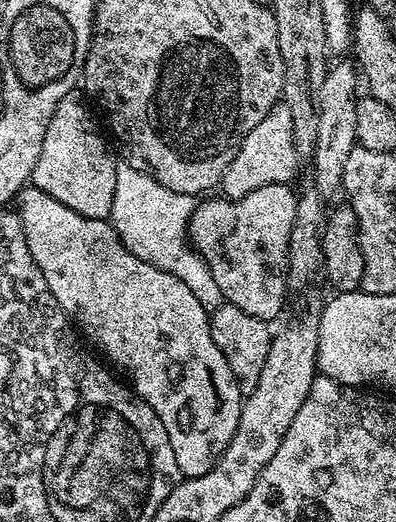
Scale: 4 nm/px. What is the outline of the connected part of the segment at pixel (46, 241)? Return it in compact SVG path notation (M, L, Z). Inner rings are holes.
M31 183L25 185L20 191L18 212L22 219L22 231L26 235L26 247L30 247L30 255L34 255L34 263L38 263L38 267L46 279L46 287L50 287L56 302L75 322L79 332L83 336L85 333L113 361L111 364L117 370L125 369L126 372L132 373L131 388L146 404L154 407L154 415L158 415L158 419L162 419L162 427L166 427L166 435L170 435L170 447L174 447L174 460L178 462L181 474L185 478L206 475L206 471L210 471L216 466L218 459L226 451L230 439L234 439L234 431L238 427L242 404L242 394L238 383L234 379L222 351L218 351L218 343L214 343L214 339L210 335L209 310L204 309L202 303L198 303L198 299L194 299L190 287L186 287L186 283L182 283L182 279L174 279L174 275L170 275L170 271L162 271L158 267L135 257L121 243L120 236L107 220L99 217L84 217L78 211L70 211L70 207L66 207L66 203L58 203L58 199L50 199L50 195L46 195L37 185Z

